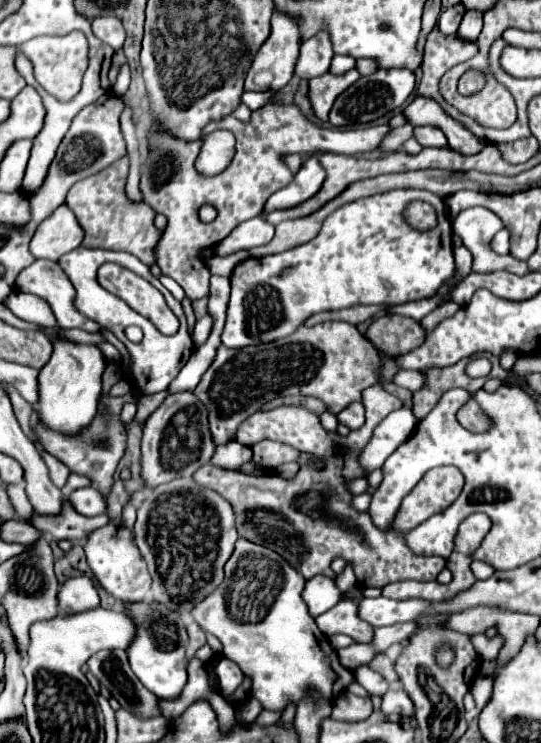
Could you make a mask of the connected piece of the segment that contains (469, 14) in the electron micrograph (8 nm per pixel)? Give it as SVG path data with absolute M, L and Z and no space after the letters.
M467 10L461 20L461 26L459 26L459 36L465 40L477 40L481 28L483 28L483 12Z

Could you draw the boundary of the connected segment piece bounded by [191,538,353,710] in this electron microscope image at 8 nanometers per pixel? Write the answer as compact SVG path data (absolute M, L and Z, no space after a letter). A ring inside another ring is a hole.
M239 538L231 558L225 564L223 582L209 594L201 604L193 606L195 622L209 634L217 636L223 644L223 654L239 664L239 668L251 678L251 696L257 698L265 710L285 710L287 702L299 702L307 688L317 688L325 698L337 698L345 686L353 682L353 674L339 664L337 652L329 648L325 634L317 628L315 620L309 616L307 604L301 594L305 588L303 576L289 566L277 552L261 544L253 544ZM267 600L275 600L267 614Z

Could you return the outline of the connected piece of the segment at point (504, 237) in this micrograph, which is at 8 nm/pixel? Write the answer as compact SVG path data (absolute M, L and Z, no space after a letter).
M507 230L497 232L497 236L495 236L493 242L491 242L491 248L493 248L497 254L509 254L509 232L507 232Z

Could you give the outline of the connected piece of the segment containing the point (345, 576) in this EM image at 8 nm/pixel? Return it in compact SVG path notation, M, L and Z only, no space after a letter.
M347 564L345 566L345 570L337 576L337 588L341 591L342 594L347 592L347 590L351 590L355 584L357 584L357 580L355 580L355 574L353 574L353 566L351 564Z

